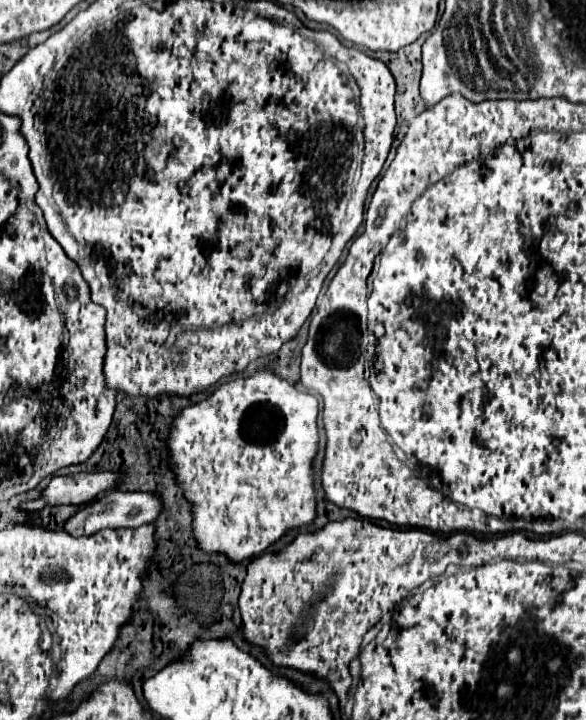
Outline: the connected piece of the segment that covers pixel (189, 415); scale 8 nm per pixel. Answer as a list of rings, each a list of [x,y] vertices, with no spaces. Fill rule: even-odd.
[[[261,369],[255,375],[247,378],[237,378],[219,385],[207,399],[193,403],[185,407],[171,423],[169,437],[167,437],[167,449],[169,449],[169,469],[175,473],[175,481],[181,487],[185,501],[191,505],[191,529],[193,537],[197,543],[197,549],[203,553],[223,553],[231,563],[241,563],[245,559],[251,559],[255,555],[265,553],[273,543],[277,543],[287,531],[291,529],[301,529],[307,527],[315,521],[315,477],[313,477],[313,459],[317,455],[317,443],[319,443],[319,431],[317,431],[317,413],[319,413],[319,403],[313,395],[295,389],[291,383],[285,379],[277,377],[273,371]]]

